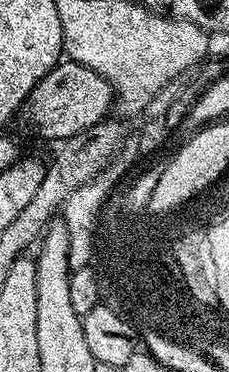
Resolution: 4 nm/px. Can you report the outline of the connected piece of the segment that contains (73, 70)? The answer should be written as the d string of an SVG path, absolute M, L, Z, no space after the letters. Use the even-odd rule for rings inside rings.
M67 59L55 65L35 85L25 102L30 119L45 139L61 143L104 120L114 104L115 92L103 76Z

